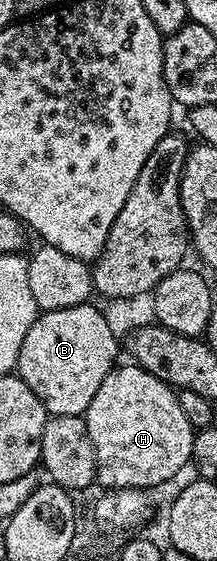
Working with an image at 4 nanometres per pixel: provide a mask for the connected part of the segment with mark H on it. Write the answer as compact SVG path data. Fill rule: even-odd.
M133 363L119 364L100 383L100 391L96 391L92 403L88 403L85 414L88 435L92 439L92 447L96 451L98 464L97 484L111 489L145 489L150 485L162 485L170 481L182 468L190 465L192 455L192 439L195 429L184 419L184 411L180 411L178 393L166 382L161 381L146 369Z

